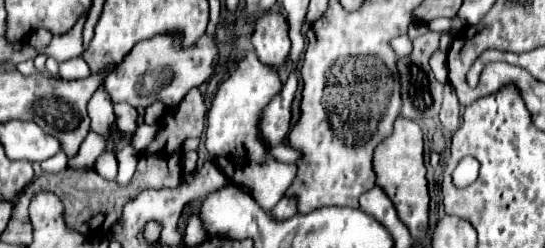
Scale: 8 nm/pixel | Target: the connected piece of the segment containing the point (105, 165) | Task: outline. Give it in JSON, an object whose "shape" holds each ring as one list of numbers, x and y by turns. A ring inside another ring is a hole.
{"shape":[[104,151,97,159,94,169,107,180,115,180,118,170,116,155,112,151]]}

